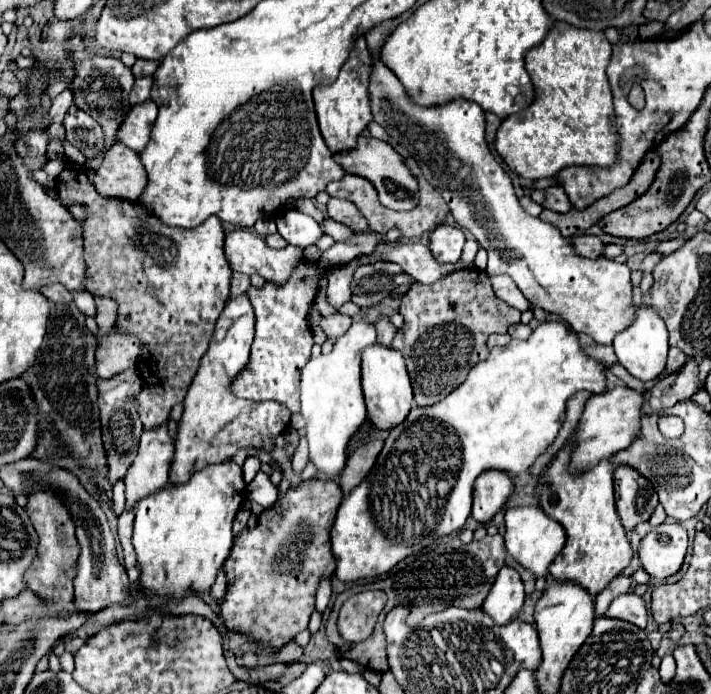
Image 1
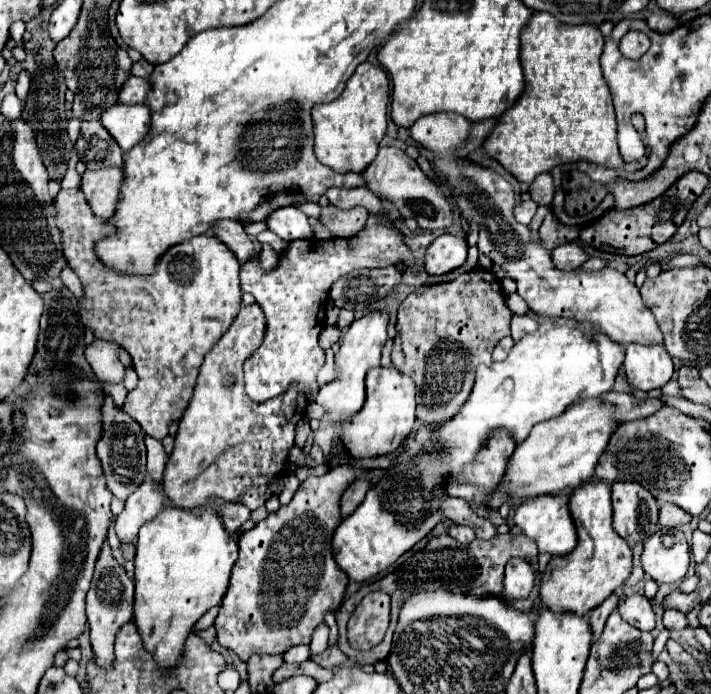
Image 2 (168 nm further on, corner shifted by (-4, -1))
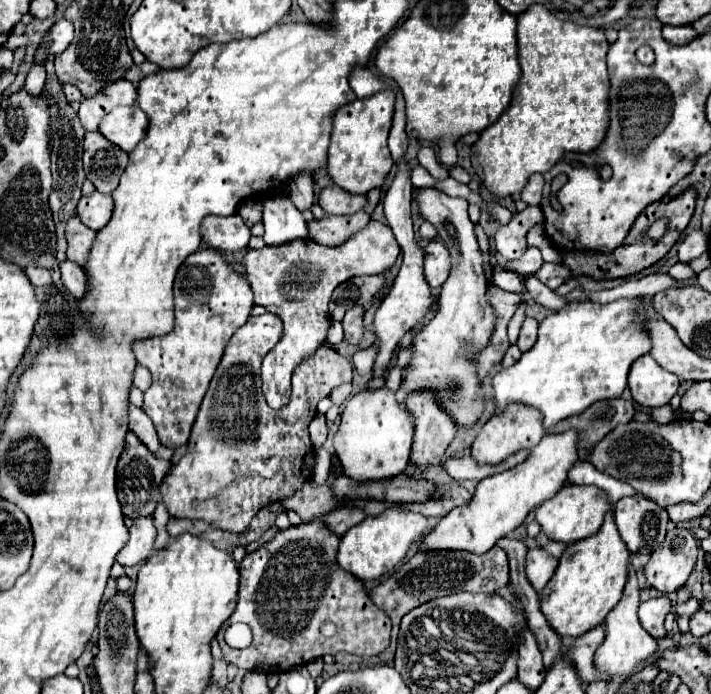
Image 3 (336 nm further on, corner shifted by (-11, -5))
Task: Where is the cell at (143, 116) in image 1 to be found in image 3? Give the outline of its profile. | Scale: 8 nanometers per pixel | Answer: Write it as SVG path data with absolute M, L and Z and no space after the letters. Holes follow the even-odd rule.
M121 106L111 110L99 124L99 132L121 150L131 152L143 140L149 120L139 106Z

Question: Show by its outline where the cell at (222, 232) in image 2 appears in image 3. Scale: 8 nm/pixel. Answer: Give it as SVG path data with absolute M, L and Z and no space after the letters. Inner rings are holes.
M239 214L227 218L211 216L203 220L203 240L211 248L231 250L231 252L245 250L249 246L249 238L251 230L245 226Z

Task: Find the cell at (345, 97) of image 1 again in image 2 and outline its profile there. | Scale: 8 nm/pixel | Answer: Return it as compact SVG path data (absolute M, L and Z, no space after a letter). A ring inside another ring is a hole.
M364 62L356 68L352 78L348 80L344 92L328 102L316 104L312 108L314 120L314 150L322 164L332 170L356 172L362 174L366 166L376 158L380 142L386 134L388 126L388 100L390 100L390 84L388 76L382 68Z

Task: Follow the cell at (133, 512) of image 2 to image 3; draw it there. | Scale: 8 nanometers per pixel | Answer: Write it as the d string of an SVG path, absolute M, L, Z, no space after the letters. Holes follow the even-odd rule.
M153 516L135 518L129 528L129 540L123 550L117 554L117 562L121 566L135 566L141 564L155 552L155 538L157 530L153 524Z

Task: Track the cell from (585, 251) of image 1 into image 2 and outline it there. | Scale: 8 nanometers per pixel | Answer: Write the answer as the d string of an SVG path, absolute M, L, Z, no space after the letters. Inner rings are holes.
M568 242L552 250L552 260L556 262L556 266L560 266L560 270L576 270L588 260L588 256L578 242Z

